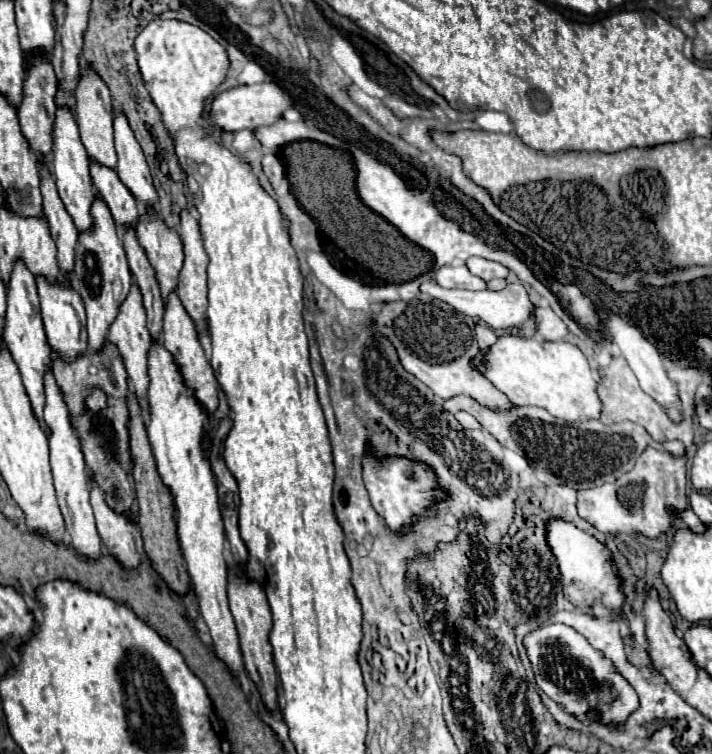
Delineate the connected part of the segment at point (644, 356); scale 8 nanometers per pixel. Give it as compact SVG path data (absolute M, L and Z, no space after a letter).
M608 315L608 321L606 321L606 329L612 337L612 341L618 345L622 357L626 359L628 367L634 371L634 375L638 377L640 381L640 387L656 401L660 403L660 407L664 407L666 415L672 419L672 423L682 423L684 421L684 405L680 403L680 395L678 395L678 387L676 383L672 383L672 379L668 379L668 373L662 365L662 359L660 359L660 353L658 349L644 337L644 333L634 327L634 325L628 325L624 319L620 319L618 315Z

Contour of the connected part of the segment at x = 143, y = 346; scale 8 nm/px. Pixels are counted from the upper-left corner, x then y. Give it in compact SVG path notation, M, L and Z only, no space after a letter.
M132 283L132 289L130 289L126 301L120 307L116 321L112 323L112 327L108 331L108 341L112 345L116 345L120 357L124 361L124 367L128 371L130 389L136 395L142 411L148 413L148 347L150 347L152 339L150 339L150 333L146 329L146 313L144 313L144 307L142 307L142 297L140 297L140 291L134 283Z

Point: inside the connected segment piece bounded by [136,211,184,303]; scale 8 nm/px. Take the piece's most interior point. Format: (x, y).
(162, 245)

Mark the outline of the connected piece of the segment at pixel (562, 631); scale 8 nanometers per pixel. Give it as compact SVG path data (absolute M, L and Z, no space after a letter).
M550 623L526 633L522 645L526 647L538 689L580 723L590 725L590 713L596 713L596 723L600 725L624 723L640 705L636 691L632 691L632 685L618 673L614 663L604 657L602 651L594 649L576 629L562 623Z

